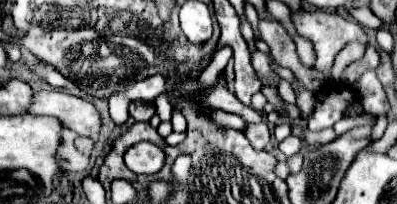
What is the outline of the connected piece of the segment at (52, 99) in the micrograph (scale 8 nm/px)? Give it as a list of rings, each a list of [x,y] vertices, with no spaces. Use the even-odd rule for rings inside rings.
[[[37,91],[35,97],[33,97],[33,103],[29,107],[29,113],[57,117],[63,123],[65,129],[73,129],[77,135],[83,135],[83,137],[93,137],[95,139],[101,131],[101,115],[95,109],[95,105],[81,99],[81,97],[63,93],[63,91]]]

